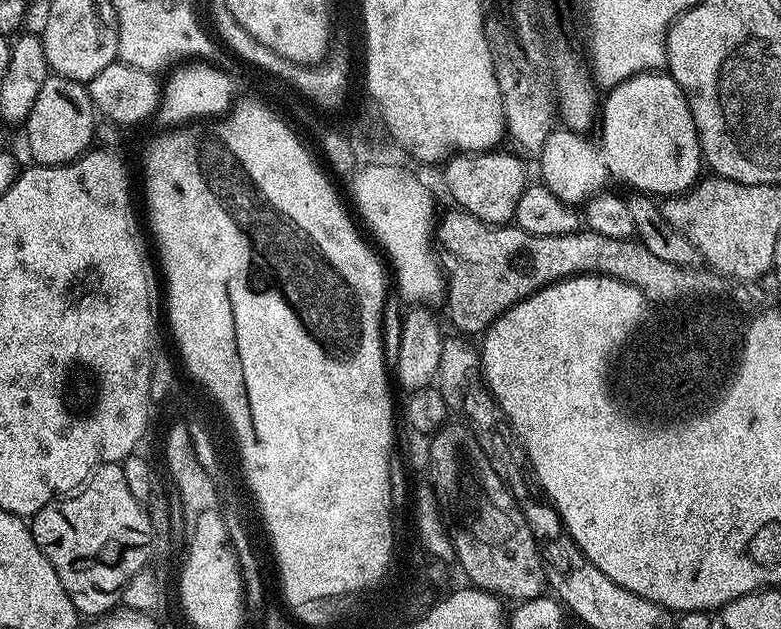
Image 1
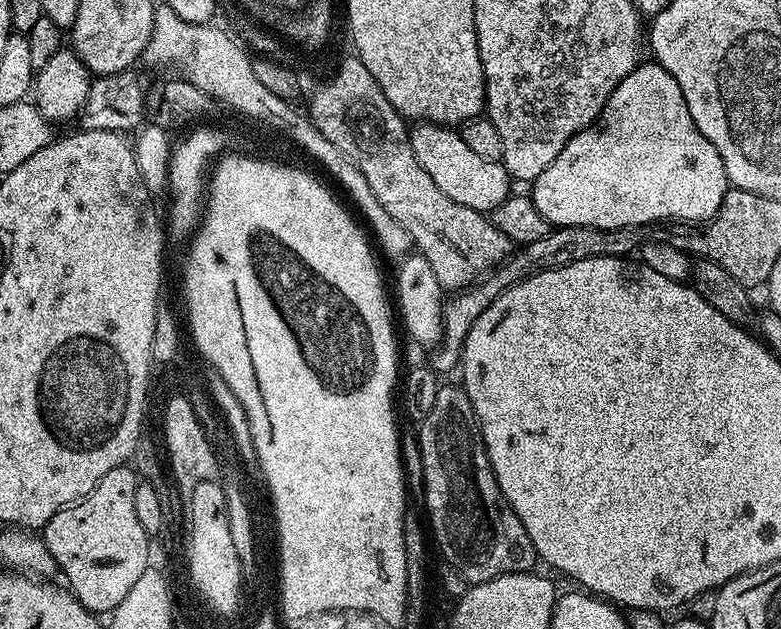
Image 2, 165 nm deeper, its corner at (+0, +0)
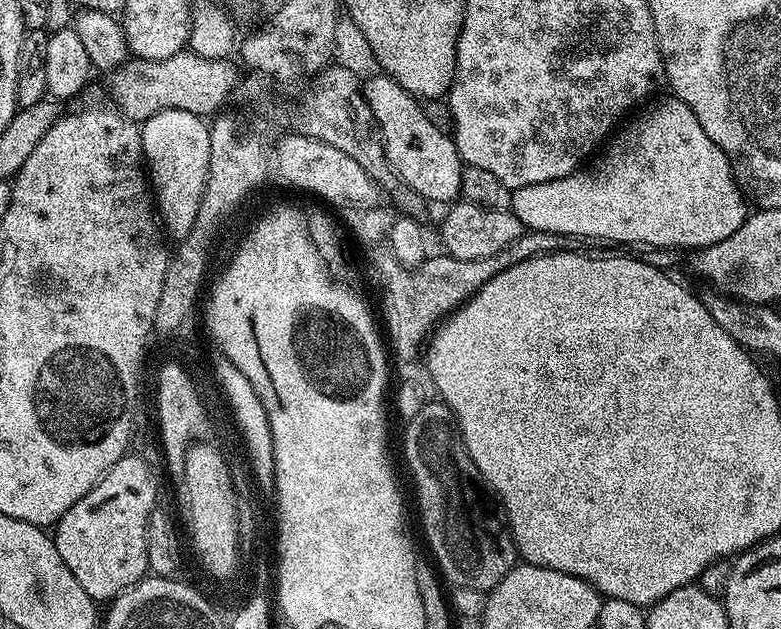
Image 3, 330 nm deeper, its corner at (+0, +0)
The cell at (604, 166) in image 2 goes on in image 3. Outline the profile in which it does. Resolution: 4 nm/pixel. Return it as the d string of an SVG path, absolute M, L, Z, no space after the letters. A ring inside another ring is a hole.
M671 94L665 96L665 100L657 104L649 103L645 112L637 111L631 117L633 120L628 125L625 123L587 166L557 180L511 189L510 210L518 222L534 232L589 236L595 240L610 240L616 246L649 244L665 250L703 250L730 238L745 222L745 193L740 191L726 154L710 142L710 134L706 134L698 118L694 118L694 110Z

